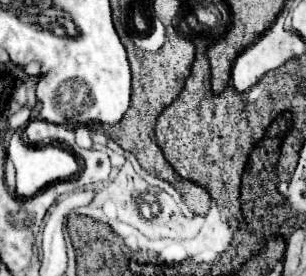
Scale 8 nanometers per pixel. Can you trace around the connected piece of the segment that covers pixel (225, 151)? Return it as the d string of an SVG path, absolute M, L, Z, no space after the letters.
M199 50L185 88L157 118L155 136L173 170L181 178L205 188L217 206L223 206L221 212L227 216L229 226L237 230L243 222L239 204L241 174L253 146L263 140L269 124L279 116L277 102L273 102L273 90L259 82L243 94L237 94L229 84L223 94L215 96L211 92L209 78L209 60L205 52Z

